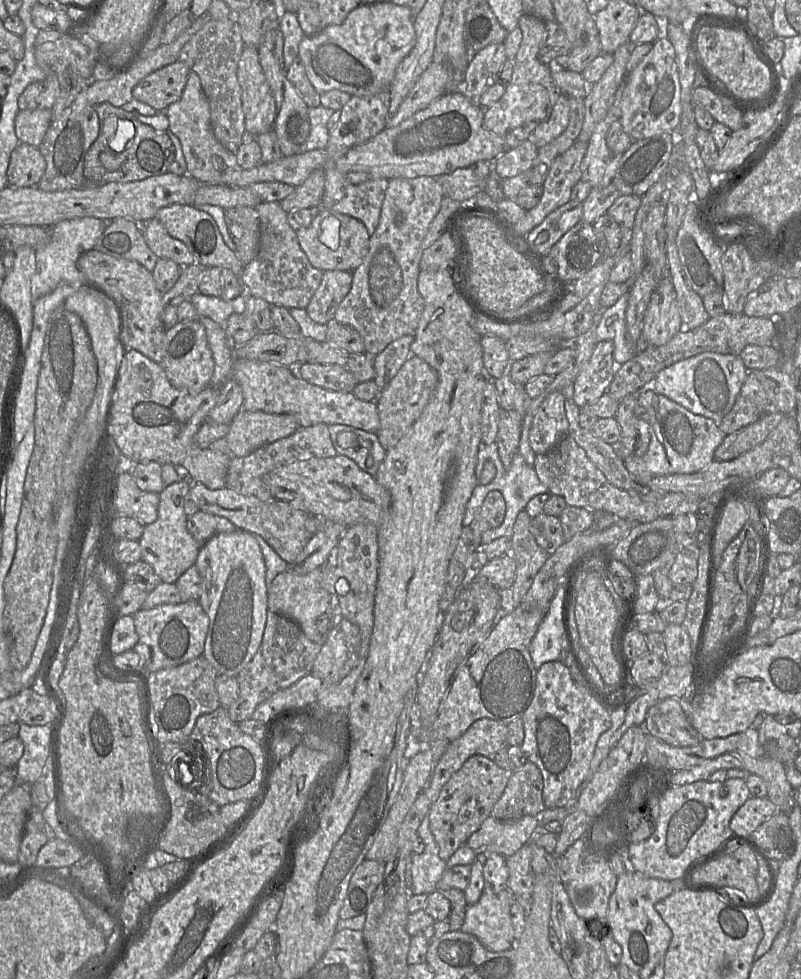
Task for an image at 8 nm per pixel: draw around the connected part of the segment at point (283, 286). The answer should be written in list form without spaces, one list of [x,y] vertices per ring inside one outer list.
[[[261,202],[256,206],[256,210],[260,219],[260,246],[257,256],[243,268],[241,273],[241,282],[246,293],[265,300],[271,306],[306,309],[321,283],[323,271],[313,267],[301,250],[296,231],[289,226],[287,213],[281,208],[279,202]]]

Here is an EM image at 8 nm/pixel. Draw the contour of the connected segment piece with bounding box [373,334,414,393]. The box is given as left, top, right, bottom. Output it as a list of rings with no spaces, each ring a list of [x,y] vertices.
[[[414,334],[404,335],[391,342],[382,352],[373,357],[375,376],[373,381],[381,393],[395,377],[411,355],[410,346]]]

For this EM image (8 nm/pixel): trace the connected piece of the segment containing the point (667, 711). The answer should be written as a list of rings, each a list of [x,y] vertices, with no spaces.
[[[666,698],[649,708],[644,721],[645,730],[674,747],[695,746],[704,739],[689,722],[681,702]]]

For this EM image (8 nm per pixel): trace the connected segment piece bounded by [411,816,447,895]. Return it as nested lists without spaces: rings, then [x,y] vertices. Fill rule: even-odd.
[[[427,816],[418,827],[417,834],[425,849],[423,853],[411,857],[411,894],[430,894],[436,891],[436,884],[447,869],[447,862],[439,857],[439,845],[430,830]]]

